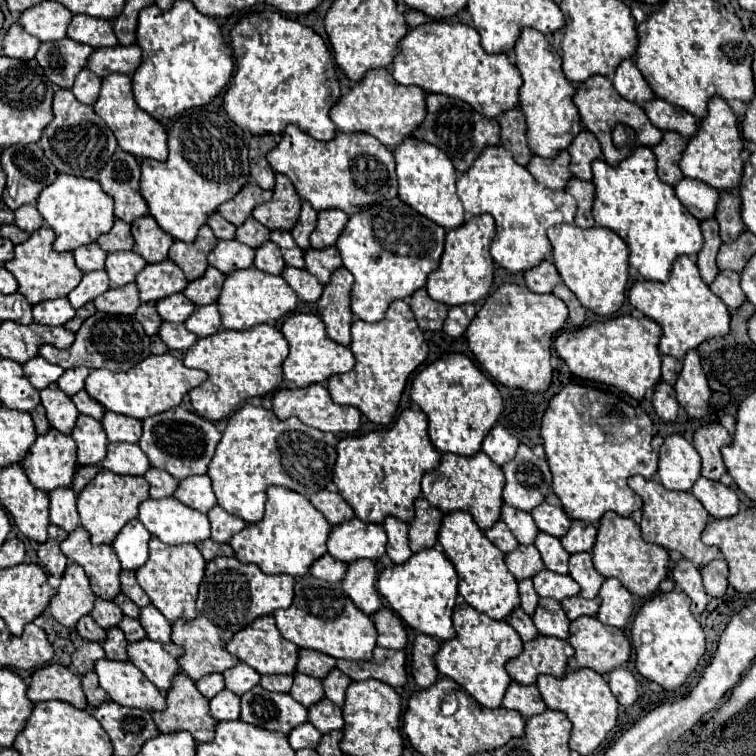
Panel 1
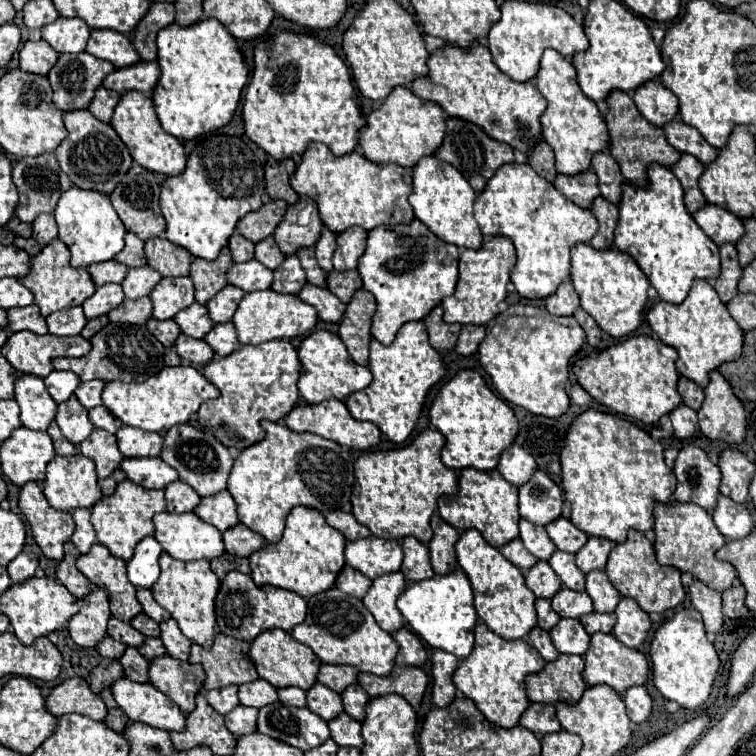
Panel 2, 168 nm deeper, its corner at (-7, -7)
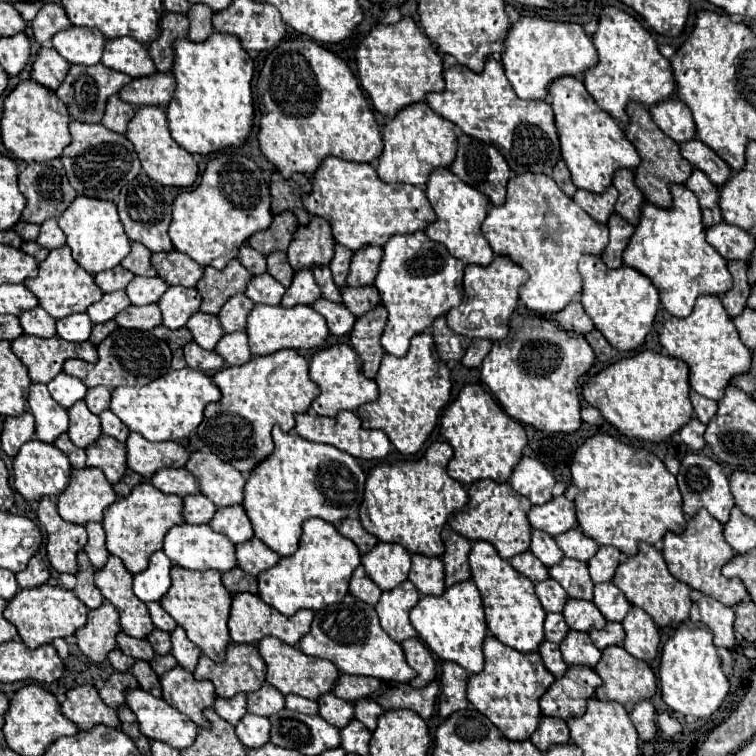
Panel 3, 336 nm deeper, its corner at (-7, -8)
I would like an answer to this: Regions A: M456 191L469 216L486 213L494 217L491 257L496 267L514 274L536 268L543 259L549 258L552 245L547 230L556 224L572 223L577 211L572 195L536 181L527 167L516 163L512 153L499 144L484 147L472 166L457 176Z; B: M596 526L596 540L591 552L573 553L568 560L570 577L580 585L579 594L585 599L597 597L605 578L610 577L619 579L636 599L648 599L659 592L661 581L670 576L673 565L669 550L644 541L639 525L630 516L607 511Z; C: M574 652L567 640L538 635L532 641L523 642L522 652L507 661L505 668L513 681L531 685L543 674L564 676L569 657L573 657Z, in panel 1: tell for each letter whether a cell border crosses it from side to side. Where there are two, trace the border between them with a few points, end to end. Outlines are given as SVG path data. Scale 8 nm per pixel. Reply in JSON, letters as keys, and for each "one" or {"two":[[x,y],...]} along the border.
{"A":"one","B":{"two":[[591,552],[593,567],[604,578]]},"C":"one"}

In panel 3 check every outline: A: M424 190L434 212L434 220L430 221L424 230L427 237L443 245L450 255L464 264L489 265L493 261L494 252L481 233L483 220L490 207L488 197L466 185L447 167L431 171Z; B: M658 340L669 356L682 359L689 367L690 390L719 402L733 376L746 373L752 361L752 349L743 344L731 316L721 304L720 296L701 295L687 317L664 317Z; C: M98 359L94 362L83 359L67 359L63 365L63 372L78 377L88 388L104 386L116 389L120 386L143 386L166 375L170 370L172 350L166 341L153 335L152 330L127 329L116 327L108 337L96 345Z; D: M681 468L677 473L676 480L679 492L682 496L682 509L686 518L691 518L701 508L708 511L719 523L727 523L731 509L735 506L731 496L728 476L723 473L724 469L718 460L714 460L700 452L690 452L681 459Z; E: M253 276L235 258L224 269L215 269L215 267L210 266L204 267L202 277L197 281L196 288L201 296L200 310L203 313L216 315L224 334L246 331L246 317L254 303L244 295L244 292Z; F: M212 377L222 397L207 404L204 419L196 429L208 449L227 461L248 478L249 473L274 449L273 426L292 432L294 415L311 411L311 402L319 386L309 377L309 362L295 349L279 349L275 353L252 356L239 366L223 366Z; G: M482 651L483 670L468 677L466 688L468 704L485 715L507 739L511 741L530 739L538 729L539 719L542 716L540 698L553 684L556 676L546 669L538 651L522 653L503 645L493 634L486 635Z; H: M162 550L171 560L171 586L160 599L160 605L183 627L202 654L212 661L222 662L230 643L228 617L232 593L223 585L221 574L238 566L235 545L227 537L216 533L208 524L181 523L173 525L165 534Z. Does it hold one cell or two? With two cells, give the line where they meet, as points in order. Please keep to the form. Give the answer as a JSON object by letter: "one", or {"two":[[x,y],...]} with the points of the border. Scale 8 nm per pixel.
{"A":"one","B":"one","C":"one","D":"one","E":{"two":[[243,292],[233,294],[216,314]]},"F":"one","G":"one","H":{"two":[[172,564],[178,564],[196,571],[214,569],[221,573]]}}

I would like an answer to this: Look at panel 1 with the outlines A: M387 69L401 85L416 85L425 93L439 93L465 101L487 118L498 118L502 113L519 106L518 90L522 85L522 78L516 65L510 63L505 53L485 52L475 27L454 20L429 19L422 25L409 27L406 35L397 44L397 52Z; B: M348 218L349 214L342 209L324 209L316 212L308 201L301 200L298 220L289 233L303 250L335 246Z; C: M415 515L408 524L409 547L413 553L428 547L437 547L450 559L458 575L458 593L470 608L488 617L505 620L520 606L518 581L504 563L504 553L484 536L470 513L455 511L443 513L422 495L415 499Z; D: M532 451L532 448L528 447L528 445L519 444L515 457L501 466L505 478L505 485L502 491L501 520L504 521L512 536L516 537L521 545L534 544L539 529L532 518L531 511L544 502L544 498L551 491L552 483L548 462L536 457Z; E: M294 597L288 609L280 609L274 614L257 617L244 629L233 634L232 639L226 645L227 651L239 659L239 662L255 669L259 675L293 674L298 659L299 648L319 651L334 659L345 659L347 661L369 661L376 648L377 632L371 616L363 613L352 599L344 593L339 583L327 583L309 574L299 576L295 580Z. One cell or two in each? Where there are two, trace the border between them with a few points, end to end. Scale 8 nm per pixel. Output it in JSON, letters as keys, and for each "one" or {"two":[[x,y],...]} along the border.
{"A":"one","B":{"two":[[317,212],[314,226],[308,238],[311,247]]},"C":{"two":[[445,513],[437,528],[437,545]]},"D":{"two":[[503,504],[511,504],[530,512]]},"E":{"two":[[273,614],[277,630],[298,648]]}}

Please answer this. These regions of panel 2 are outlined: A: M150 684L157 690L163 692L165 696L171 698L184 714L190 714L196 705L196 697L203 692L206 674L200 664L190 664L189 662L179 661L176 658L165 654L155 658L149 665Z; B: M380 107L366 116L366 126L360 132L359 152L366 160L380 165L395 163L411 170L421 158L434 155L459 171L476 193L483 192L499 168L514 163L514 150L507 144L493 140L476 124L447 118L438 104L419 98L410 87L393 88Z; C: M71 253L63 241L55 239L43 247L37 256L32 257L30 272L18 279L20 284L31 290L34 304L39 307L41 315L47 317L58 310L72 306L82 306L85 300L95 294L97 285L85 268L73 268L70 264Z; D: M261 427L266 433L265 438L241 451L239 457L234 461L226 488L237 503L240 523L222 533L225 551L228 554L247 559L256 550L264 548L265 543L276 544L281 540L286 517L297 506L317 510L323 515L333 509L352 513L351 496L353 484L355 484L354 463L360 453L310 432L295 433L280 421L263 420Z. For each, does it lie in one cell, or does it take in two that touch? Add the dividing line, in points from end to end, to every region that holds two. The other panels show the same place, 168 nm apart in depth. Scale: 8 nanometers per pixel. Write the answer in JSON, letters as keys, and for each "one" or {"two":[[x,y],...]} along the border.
{"A":"one","B":{"two":[[447,118],[445,120],[445,131],[442,141],[434,155]]},"C":"one","D":{"two":[[239,523],[243,523],[258,533],[266,542]]}}

